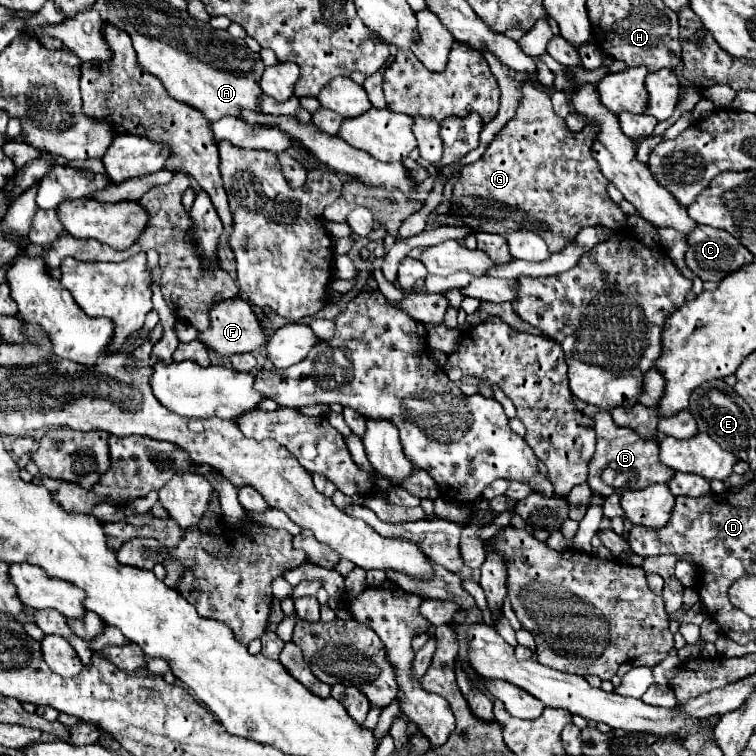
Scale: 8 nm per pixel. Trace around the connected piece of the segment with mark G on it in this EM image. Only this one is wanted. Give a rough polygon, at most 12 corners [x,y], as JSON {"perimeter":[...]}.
{"perimeter":[[521,83],[515,117],[461,169],[471,195],[547,223],[561,251],[583,227],[623,229],[593,159]]}

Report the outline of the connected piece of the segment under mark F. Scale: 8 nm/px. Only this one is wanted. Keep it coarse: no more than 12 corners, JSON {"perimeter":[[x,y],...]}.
{"perimeter":[[245,299],[211,309],[199,341],[219,357],[267,343],[265,325]]}

